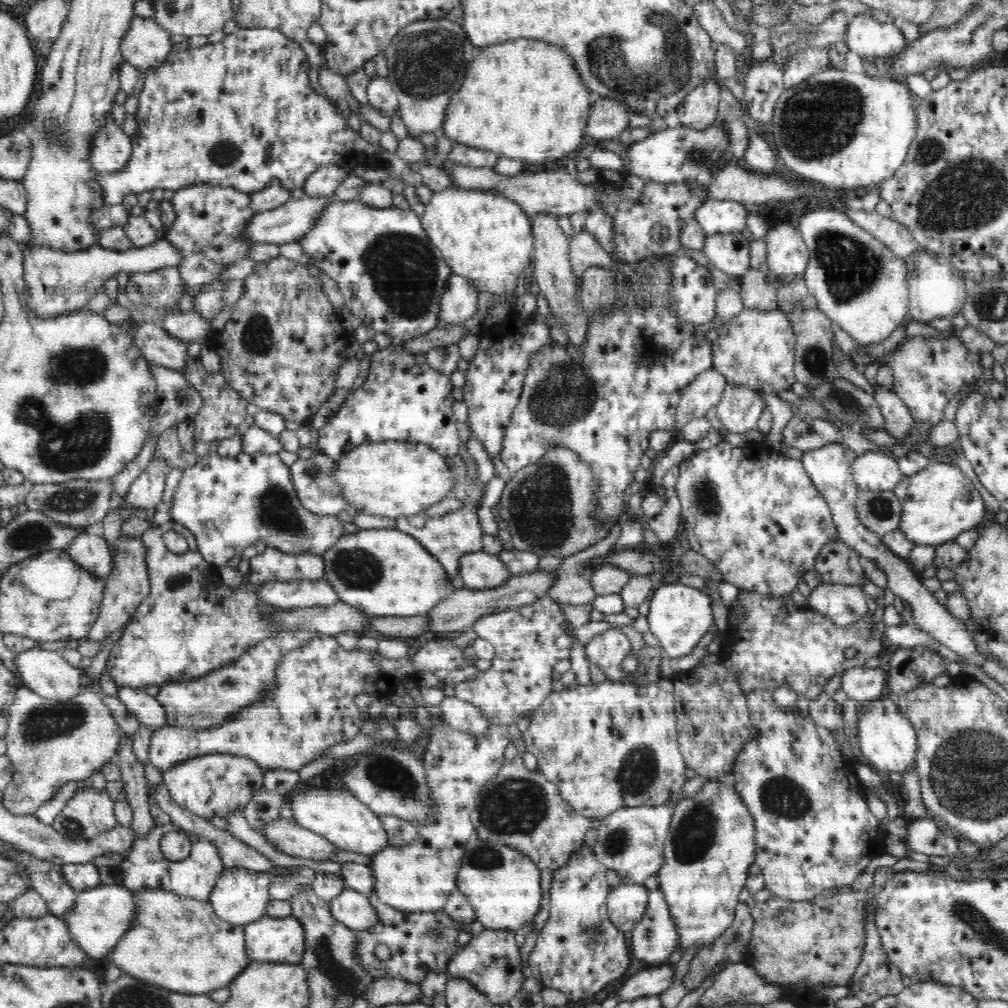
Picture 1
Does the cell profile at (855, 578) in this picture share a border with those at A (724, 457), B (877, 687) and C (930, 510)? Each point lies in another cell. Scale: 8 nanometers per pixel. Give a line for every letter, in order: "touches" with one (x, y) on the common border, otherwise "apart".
A: touches (820, 551)
B: apart
C: apart

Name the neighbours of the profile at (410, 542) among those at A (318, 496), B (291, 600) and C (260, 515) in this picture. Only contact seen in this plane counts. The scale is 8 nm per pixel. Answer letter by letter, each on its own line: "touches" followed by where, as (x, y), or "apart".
A: apart
B: touches (332, 587)
C: touches (333, 545)

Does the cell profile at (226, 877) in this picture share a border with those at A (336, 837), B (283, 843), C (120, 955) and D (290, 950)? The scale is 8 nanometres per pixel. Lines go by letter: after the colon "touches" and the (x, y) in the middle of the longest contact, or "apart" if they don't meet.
A: apart
B: apart
C: touches (220, 917)
D: touches (254, 920)

